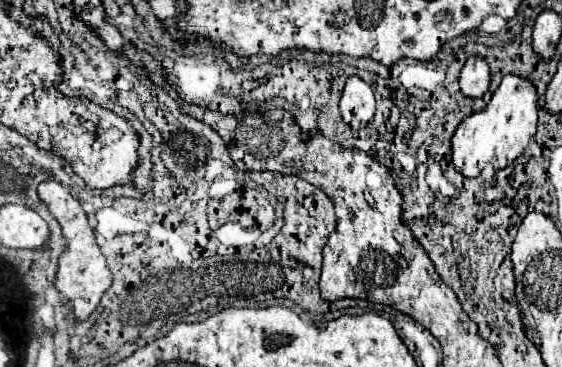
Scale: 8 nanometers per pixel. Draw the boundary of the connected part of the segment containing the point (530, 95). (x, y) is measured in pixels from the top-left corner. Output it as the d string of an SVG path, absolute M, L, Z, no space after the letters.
M506 74L498 90L486 104L486 108L470 114L456 128L452 138L452 160L456 170L468 178L474 178L482 172L484 164L492 164L496 170L512 164L536 134L538 122L536 102L538 96L534 82L530 82L528 78L520 78L516 74Z

